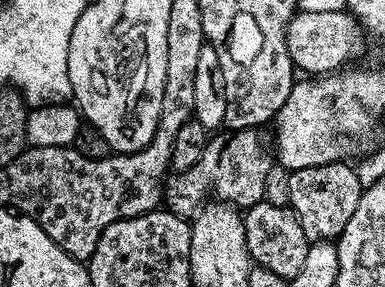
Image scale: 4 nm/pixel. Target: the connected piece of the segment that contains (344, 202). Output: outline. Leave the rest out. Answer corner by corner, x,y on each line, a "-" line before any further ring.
348,161
310,165
310,169
298,169
287,176
286,203
298,217
302,233
306,233
309,244
339,239
347,223
350,222
350,217
354,217
354,209
358,209
362,182
360,183
359,173
352,167
355,166

